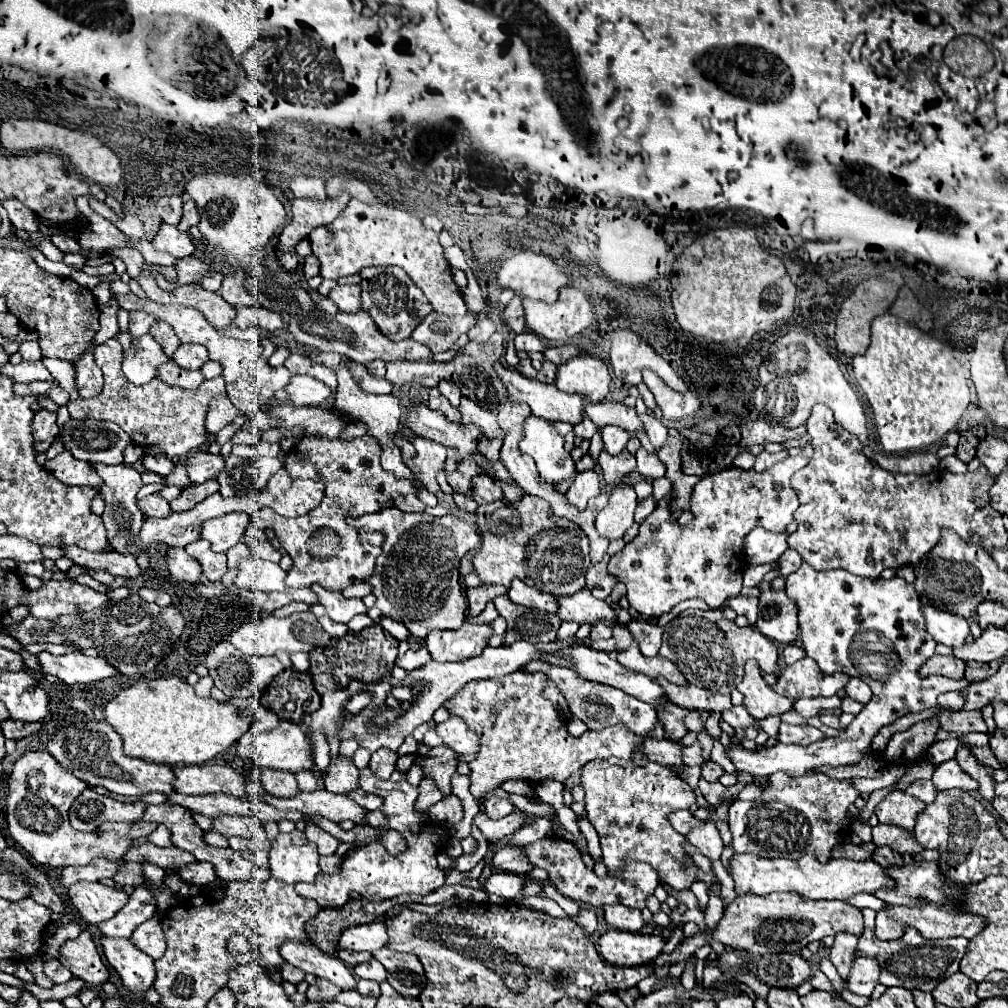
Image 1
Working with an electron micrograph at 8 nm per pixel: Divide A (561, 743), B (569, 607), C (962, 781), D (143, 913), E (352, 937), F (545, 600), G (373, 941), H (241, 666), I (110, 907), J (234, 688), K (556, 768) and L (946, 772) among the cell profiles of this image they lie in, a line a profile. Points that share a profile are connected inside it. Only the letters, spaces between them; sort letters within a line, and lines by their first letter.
A K
B
C L
D
E G
F
H J
I

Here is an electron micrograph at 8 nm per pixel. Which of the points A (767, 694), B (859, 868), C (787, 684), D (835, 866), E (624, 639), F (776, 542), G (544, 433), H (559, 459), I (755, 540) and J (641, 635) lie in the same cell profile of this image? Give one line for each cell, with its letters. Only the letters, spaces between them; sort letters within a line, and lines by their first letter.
A
B D
C
E
F I
G H
J

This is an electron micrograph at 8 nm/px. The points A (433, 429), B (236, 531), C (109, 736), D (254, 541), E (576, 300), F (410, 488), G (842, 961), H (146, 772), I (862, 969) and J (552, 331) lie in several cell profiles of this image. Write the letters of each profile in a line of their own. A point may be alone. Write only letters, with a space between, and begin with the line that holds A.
A
B
C H
D
E J
F
G
I

